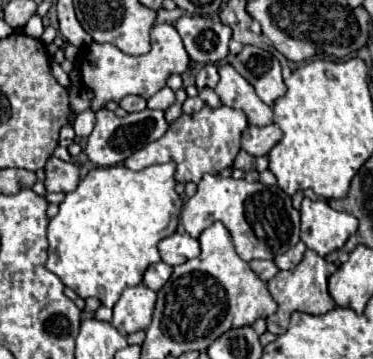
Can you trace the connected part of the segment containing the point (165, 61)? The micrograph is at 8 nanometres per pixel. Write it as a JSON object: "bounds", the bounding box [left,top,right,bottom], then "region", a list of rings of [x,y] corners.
{"bounds":[74,24,190,138],"region":[[[154,24],[152,32],[150,32],[150,42],[152,42],[152,50],[144,56],[130,56],[124,54],[122,50],[118,50],[114,44],[98,44],[92,42],[82,54],[80,54],[80,74],[82,74],[82,84],[86,88],[92,90],[94,98],[90,102],[90,108],[86,112],[80,112],[76,122],[74,122],[74,130],[76,136],[86,138],[90,136],[92,128],[94,128],[94,114],[104,108],[110,100],[120,102],[126,94],[138,94],[142,98],[150,98],[154,96],[160,88],[166,86],[168,76],[172,74],[184,74],[188,70],[190,58],[188,52],[184,50],[182,38],[176,32],[176,28],[172,24]]]}

